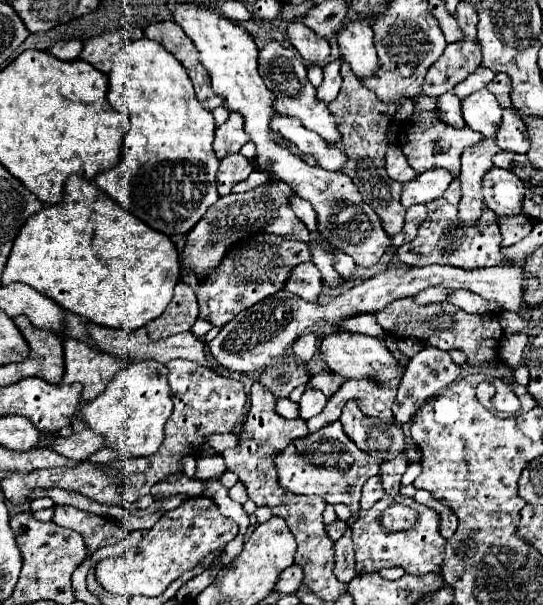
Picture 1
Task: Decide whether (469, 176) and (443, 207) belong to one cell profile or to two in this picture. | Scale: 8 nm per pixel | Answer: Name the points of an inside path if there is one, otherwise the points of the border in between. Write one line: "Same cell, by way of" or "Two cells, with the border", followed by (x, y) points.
Two cells, with the border (458, 177), (461, 182), (461, 200), (458, 216), (463, 225), (473, 226), (476, 224), (481, 218), (483, 207), (485, 207)

